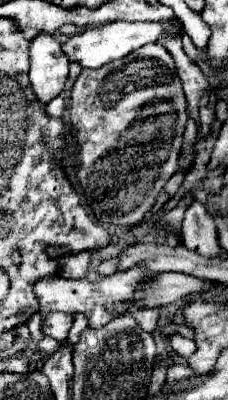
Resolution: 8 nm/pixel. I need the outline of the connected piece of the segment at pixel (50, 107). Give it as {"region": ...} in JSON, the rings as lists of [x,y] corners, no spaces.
{"region":[[[61,96],[53,98],[53,100],[45,106],[45,112],[47,112],[47,116],[51,116],[51,118],[61,118],[63,112],[65,112],[65,100],[63,100]]]}

